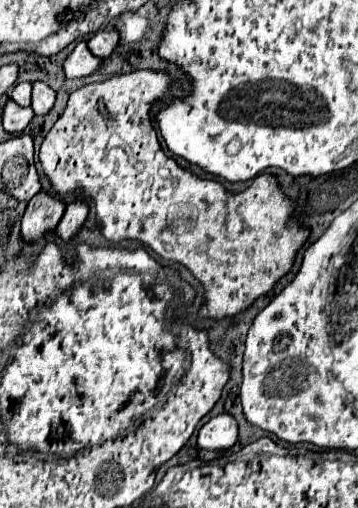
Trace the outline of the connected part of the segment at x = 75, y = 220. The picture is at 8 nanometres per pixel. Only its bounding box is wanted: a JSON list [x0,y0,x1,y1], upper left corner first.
[55,199,89,239]

